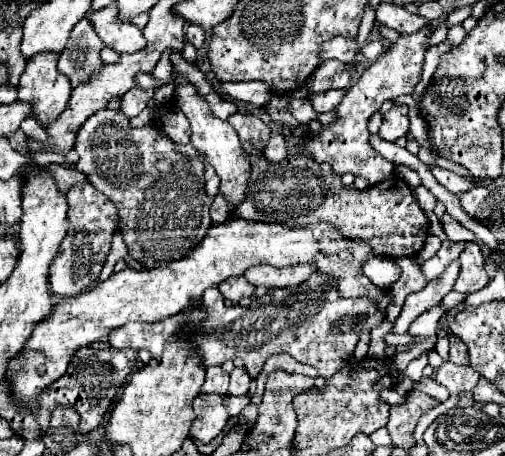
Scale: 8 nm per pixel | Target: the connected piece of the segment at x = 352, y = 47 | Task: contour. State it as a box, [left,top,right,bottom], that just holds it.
[319,36,359,62]

